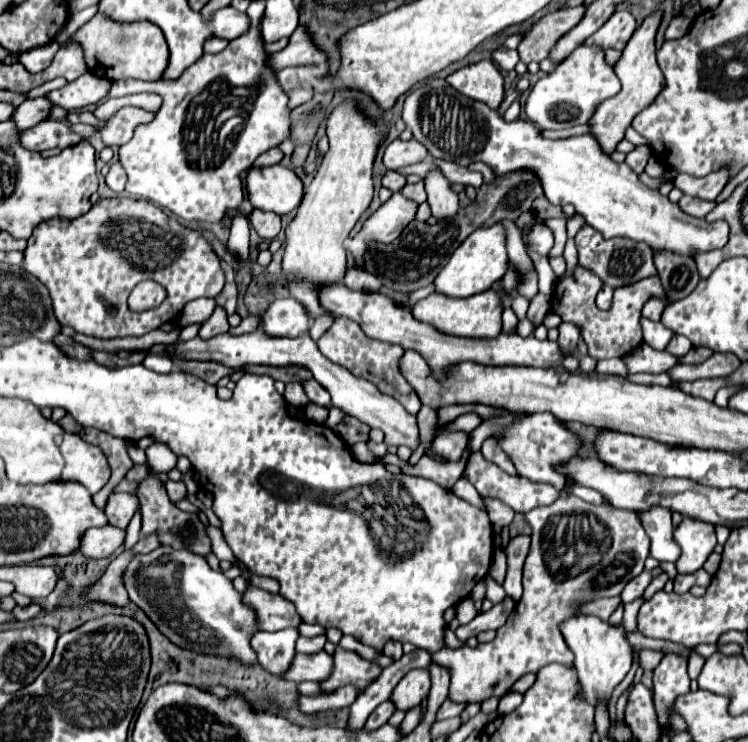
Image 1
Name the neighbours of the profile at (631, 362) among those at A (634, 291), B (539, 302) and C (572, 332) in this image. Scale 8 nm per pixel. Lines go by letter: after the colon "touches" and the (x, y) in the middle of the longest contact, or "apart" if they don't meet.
A: touches (632, 350)
B: apart
C: apart

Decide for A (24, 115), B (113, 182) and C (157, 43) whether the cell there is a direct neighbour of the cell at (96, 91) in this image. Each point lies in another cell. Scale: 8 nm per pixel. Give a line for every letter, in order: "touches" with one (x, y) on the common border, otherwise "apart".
A: touches (49, 100)
B: apart
C: touches (104, 77)

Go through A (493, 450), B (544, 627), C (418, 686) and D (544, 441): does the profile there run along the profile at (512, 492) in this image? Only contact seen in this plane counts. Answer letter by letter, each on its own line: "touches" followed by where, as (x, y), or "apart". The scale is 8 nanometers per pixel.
A: touches (496, 464)
B: touches (540, 506)
C: apart
D: touches (538, 482)

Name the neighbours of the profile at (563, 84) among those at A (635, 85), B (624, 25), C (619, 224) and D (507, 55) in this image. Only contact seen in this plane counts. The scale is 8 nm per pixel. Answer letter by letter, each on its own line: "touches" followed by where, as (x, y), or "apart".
A: touches (610, 96)
B: touches (593, 45)
C: touches (534, 124)
D: apart

